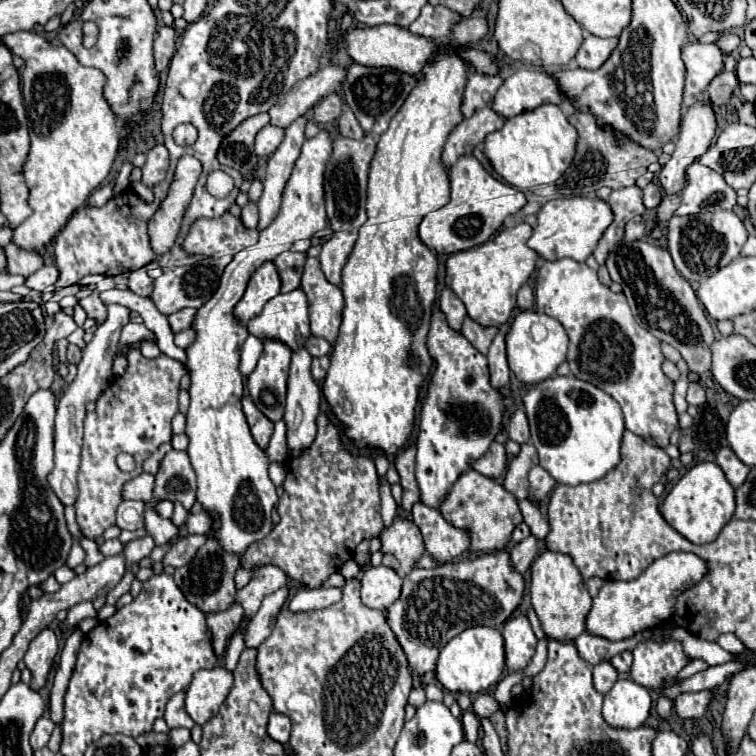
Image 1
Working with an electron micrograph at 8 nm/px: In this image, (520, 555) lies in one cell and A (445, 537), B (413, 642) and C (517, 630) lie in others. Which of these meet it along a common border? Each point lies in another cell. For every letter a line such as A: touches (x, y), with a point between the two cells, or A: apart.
A: apart
B: touches (512, 562)
C: apart

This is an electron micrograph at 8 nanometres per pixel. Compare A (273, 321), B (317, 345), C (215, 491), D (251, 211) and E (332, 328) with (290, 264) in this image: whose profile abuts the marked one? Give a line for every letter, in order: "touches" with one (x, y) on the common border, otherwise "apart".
A: touches (290, 291)
B: apart
C: touches (281, 253)
D: apart
E: touches (302, 272)

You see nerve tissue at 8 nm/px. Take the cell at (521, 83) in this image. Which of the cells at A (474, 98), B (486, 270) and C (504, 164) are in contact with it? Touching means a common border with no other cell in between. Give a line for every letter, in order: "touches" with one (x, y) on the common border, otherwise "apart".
A: touches (495, 93)
B: apart
C: touches (534, 109)

